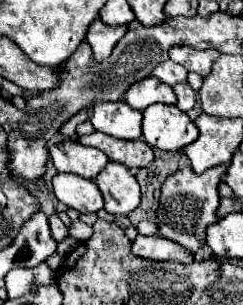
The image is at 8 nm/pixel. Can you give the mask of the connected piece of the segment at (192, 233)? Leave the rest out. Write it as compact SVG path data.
M221 164L217 168L205 170L203 174L195 174L191 168L183 168L171 174L161 186L161 200L159 200L157 218L155 218L159 236L169 238L181 244L187 252L195 254L205 242L207 226L217 222L217 206L219 206L217 186L219 186L219 180L225 176L225 172L227 172L227 166Z

